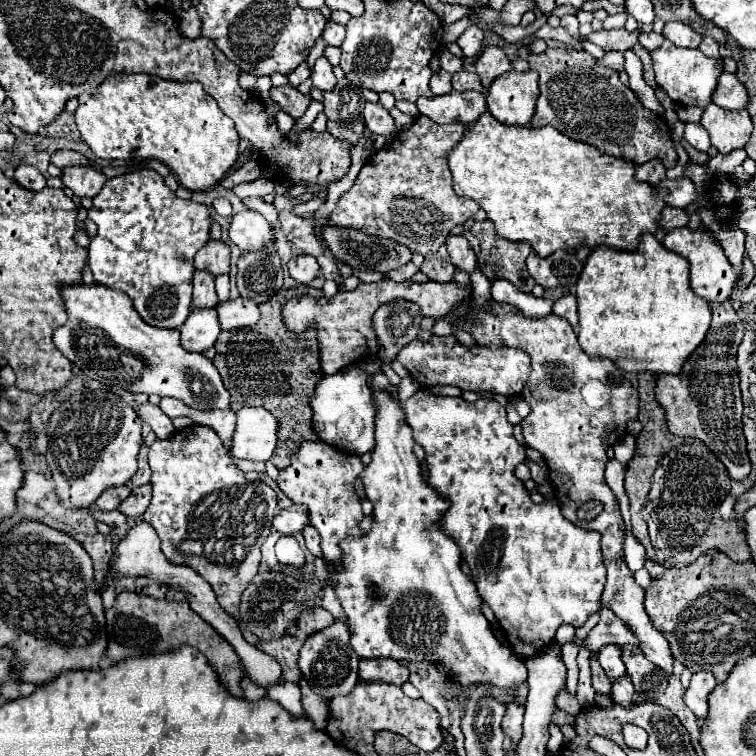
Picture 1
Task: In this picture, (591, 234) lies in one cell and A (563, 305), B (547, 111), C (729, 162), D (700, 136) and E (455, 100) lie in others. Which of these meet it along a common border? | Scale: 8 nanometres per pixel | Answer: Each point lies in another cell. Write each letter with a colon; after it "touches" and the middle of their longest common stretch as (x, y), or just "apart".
A: apart
B: touches (583, 142)
C: apart
D: apart
E: touches (476, 119)

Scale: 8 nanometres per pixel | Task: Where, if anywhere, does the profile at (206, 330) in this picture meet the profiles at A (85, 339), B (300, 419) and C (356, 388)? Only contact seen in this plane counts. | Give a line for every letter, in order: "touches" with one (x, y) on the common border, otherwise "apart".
A: touches (183, 347)
B: touches (216, 339)
C: apart

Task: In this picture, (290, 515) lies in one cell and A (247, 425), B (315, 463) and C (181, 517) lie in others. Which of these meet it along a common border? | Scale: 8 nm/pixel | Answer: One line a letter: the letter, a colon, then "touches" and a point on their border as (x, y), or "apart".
A: apart
B: touches (304, 508)
C: touches (272, 519)

